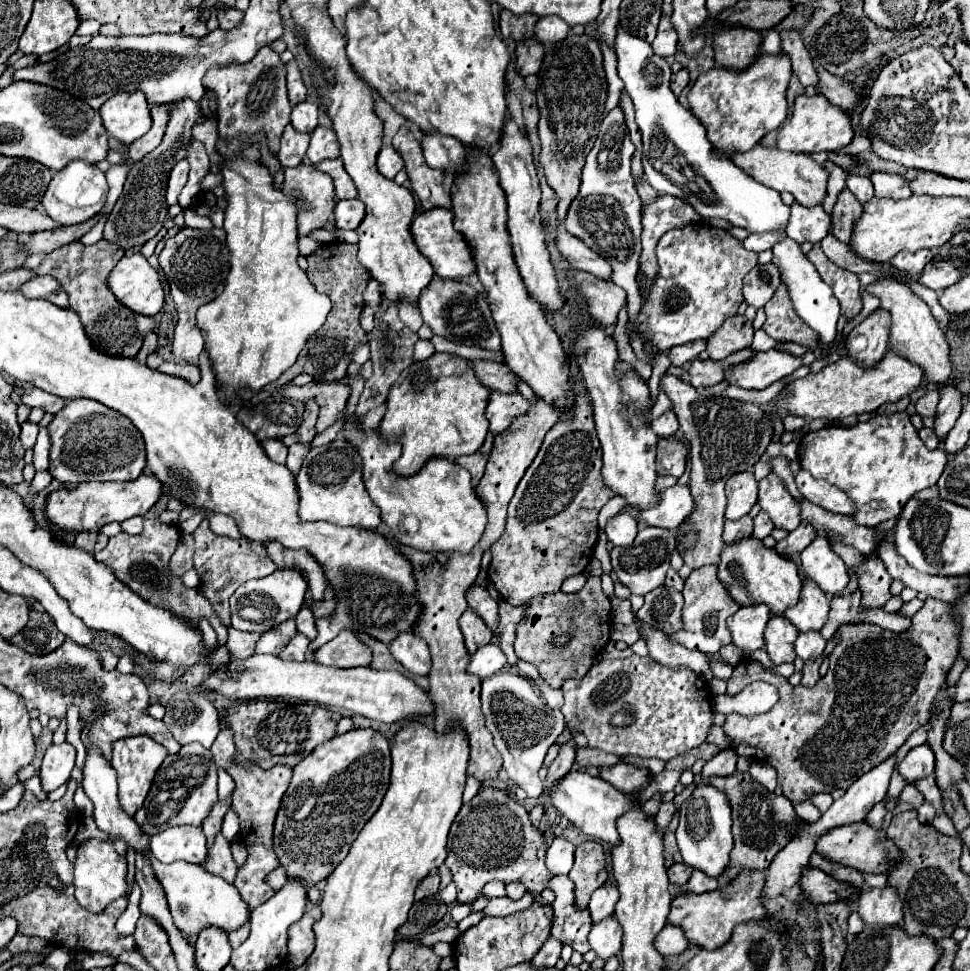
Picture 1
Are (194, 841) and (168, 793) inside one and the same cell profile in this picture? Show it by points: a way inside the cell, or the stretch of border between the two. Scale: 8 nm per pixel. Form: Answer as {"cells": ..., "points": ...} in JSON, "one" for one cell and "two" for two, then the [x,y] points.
{"cells":"two","points":[[148,837],[156,835],[156,833],[165,831],[168,827],[182,825],[195,825],[196,827],[201,826]]}

